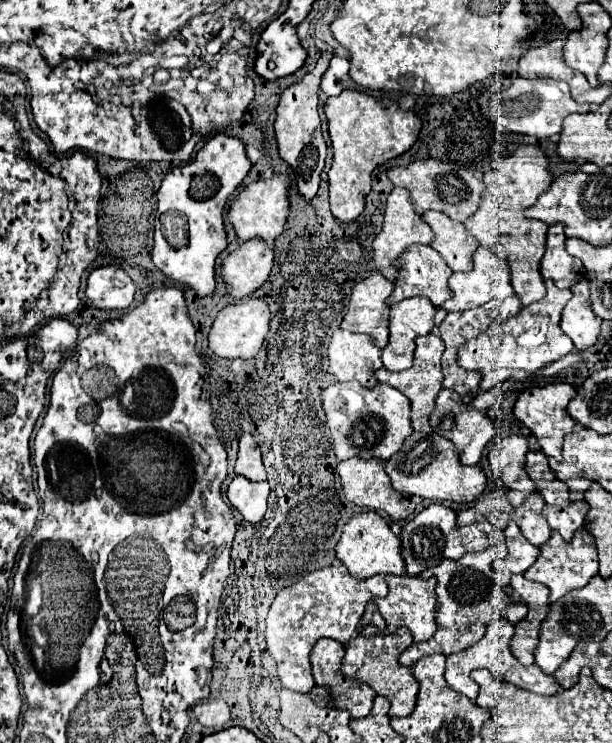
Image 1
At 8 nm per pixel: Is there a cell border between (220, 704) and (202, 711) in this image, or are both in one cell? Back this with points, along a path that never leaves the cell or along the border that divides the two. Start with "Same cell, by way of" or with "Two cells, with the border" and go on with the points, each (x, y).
Same cell, by way of (211, 714)

